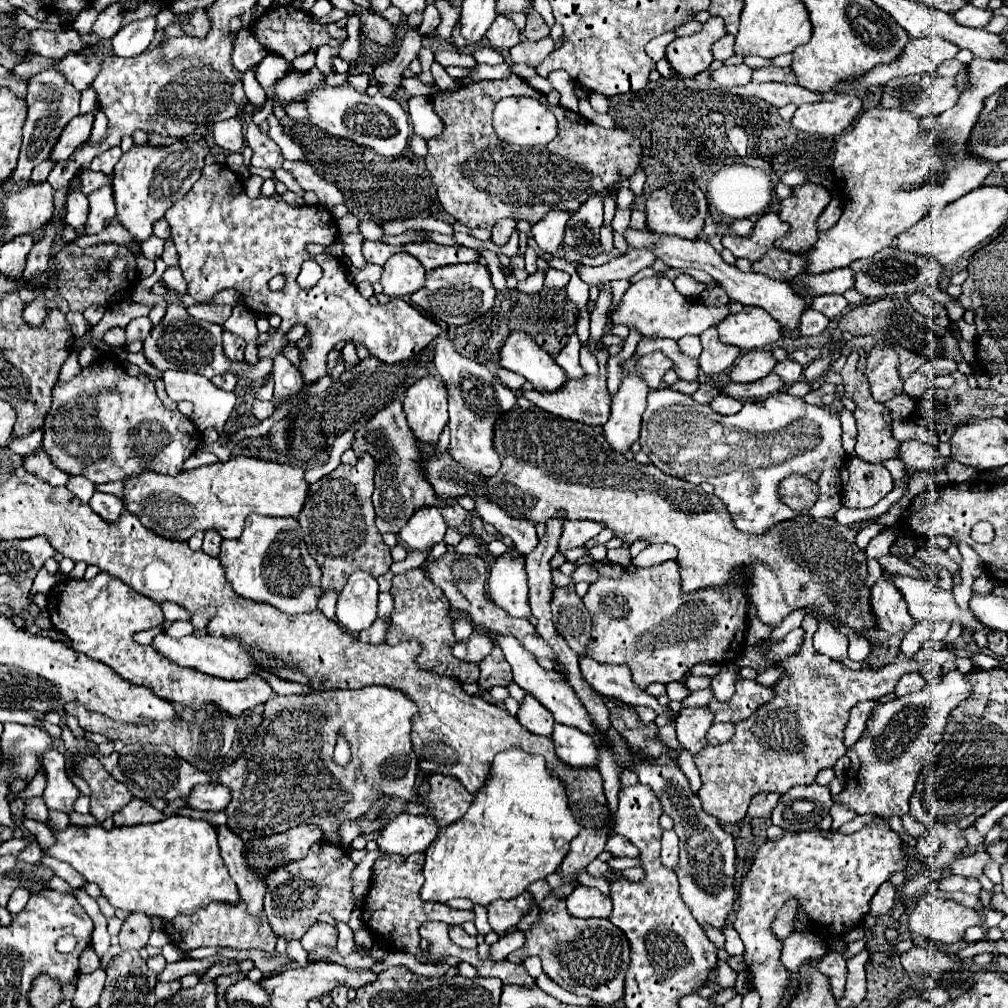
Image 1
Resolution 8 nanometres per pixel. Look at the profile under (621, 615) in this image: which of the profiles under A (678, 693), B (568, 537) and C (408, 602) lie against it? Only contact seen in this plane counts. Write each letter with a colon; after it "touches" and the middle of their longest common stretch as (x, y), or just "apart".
A: touches (674, 681)
B: apart
C: apart

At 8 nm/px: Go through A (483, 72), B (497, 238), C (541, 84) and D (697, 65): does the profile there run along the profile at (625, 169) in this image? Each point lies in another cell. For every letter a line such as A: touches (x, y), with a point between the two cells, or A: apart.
A: touches (488, 79)
B: touches (501, 219)
C: touches (531, 86)
D: apart

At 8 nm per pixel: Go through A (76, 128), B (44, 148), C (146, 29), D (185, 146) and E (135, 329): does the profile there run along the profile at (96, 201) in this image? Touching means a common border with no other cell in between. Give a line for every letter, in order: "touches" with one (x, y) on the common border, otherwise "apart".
A: apart
B: apart
C: apart
D: touches (113, 200)
E: apart

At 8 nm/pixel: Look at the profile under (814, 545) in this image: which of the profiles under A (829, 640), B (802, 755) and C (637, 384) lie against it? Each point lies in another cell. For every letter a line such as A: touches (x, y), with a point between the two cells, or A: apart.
A: touches (827, 622)
B: touches (813, 616)
C: touches (609, 444)

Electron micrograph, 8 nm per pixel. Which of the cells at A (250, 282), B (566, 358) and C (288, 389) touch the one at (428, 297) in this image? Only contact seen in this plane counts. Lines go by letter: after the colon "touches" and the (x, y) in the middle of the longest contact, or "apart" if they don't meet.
A: touches (420, 310)
B: apart
C: apart

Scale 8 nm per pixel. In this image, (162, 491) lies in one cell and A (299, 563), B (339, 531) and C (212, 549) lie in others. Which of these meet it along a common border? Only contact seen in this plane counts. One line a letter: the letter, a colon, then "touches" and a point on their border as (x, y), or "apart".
A: touches (258, 514)
B: touches (305, 501)
C: touches (215, 531)

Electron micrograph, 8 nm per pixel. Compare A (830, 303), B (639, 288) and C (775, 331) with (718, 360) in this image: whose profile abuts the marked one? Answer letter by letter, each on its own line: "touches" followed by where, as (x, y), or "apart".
A: apart
B: touches (707, 328)
C: touches (726, 342)

